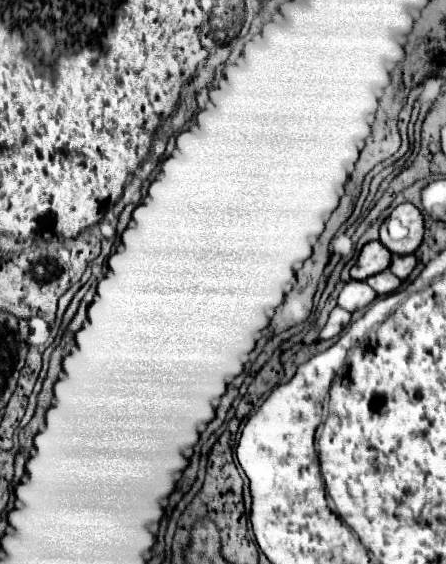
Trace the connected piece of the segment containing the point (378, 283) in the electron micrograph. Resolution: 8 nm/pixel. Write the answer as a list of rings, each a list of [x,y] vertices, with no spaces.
[[[389,269],[387,271],[381,271],[381,273],[373,275],[373,277],[367,277],[365,281],[367,281],[367,285],[371,289],[377,291],[377,295],[389,295],[389,293],[397,291],[399,285],[401,285],[401,281]]]

